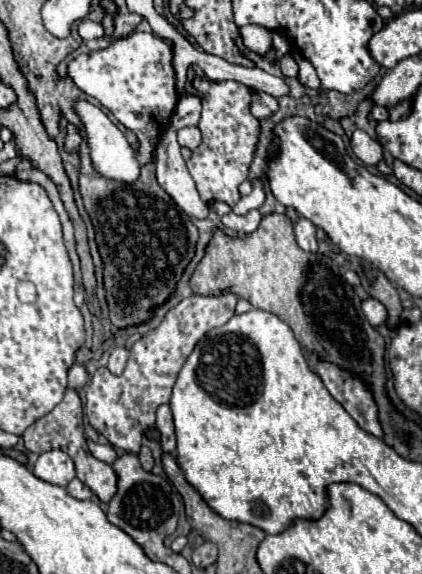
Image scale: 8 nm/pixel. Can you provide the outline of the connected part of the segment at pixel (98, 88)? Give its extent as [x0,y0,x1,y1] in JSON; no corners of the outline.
[69,31,177,145]

